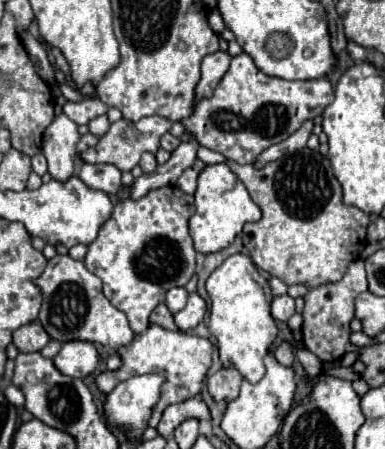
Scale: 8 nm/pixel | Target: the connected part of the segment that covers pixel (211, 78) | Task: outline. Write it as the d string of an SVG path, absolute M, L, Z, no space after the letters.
M215 52L215 54L209 54L209 56L203 58L203 64L201 64L201 80L195 86L193 106L199 100L203 100L203 98L213 96L219 80L223 78L223 74L229 68L229 62L231 62L231 56L227 52Z

